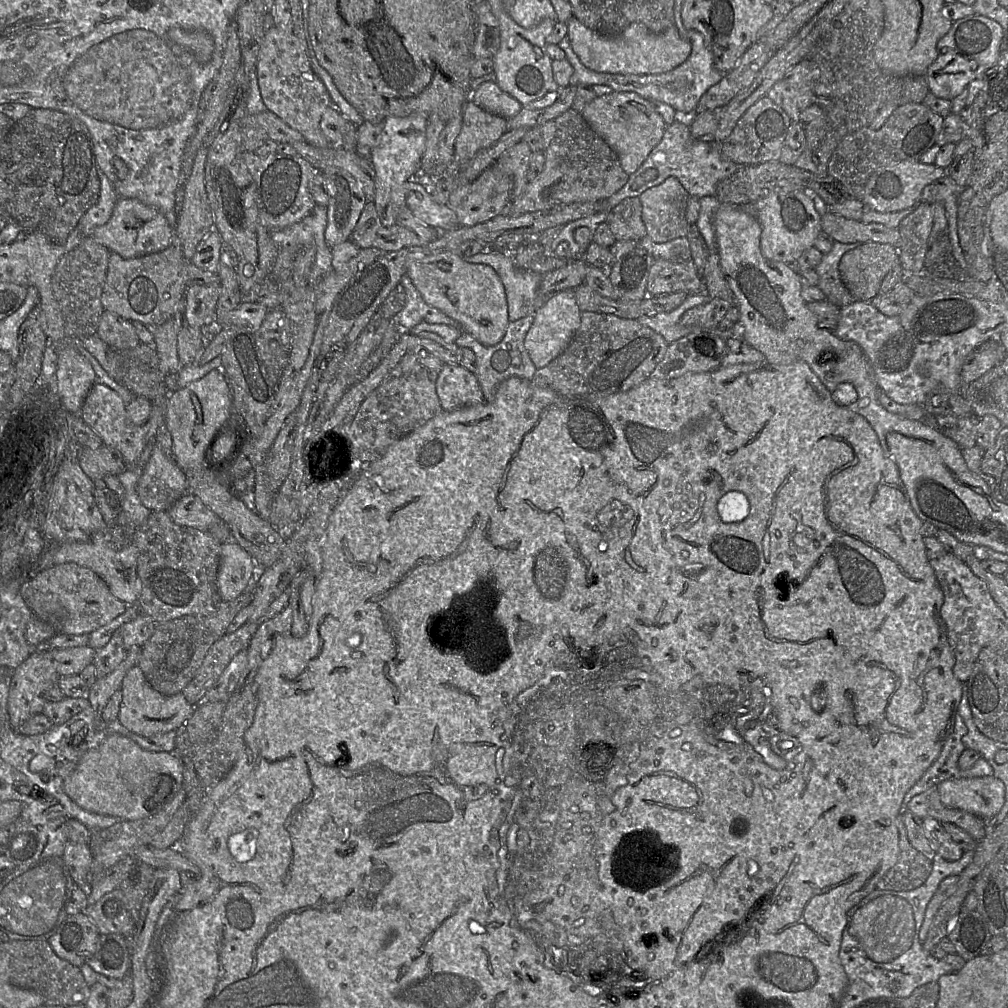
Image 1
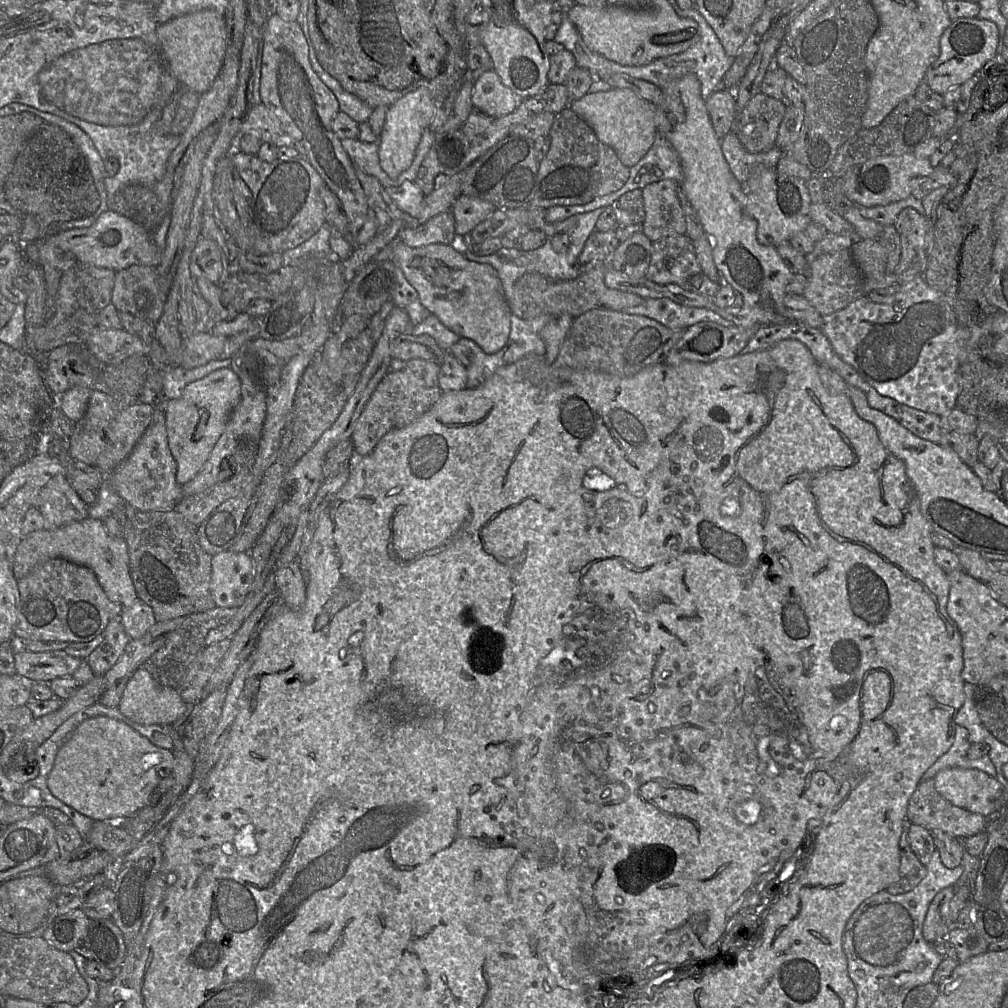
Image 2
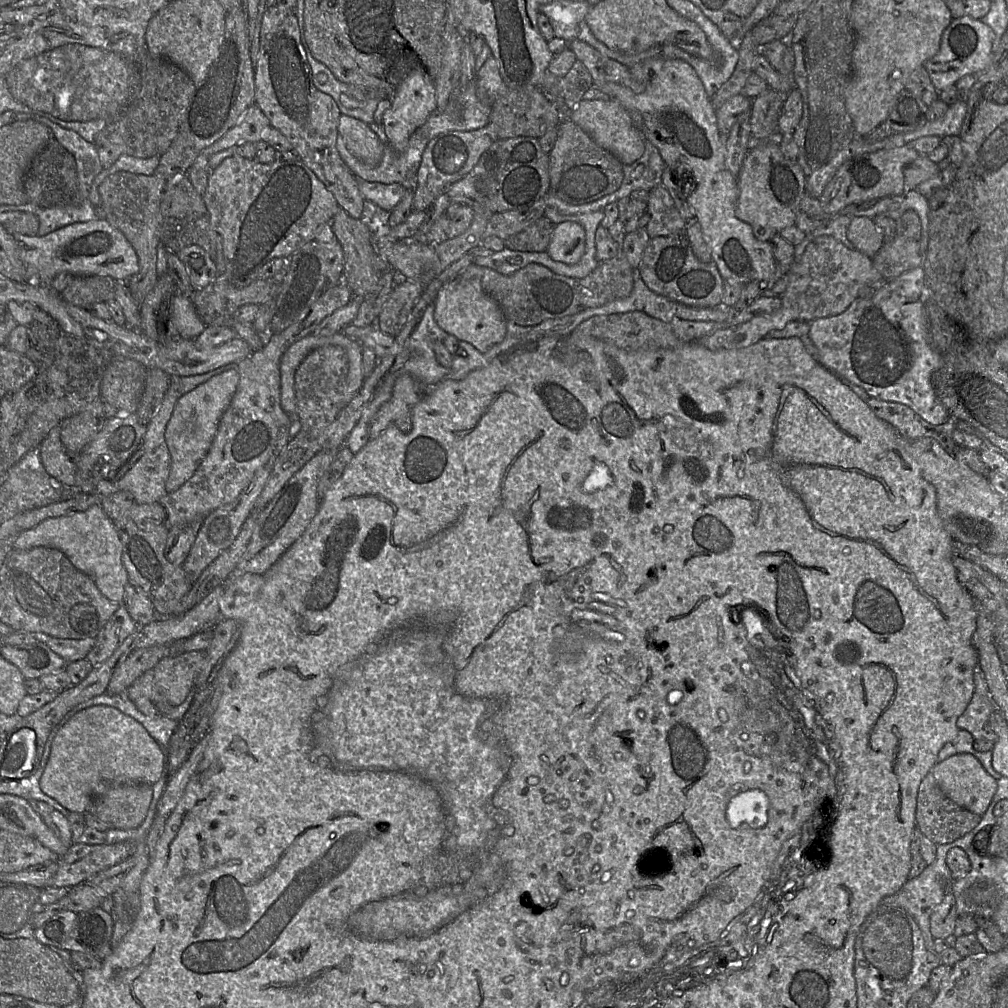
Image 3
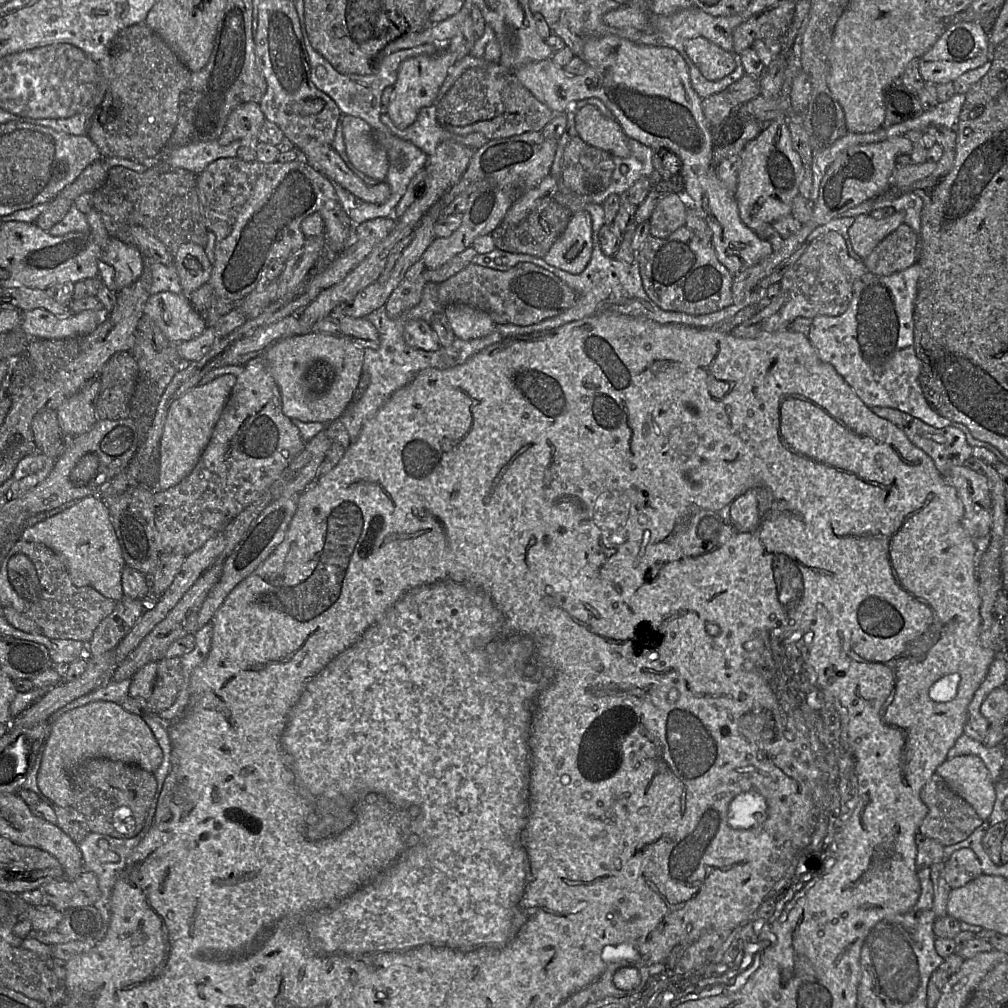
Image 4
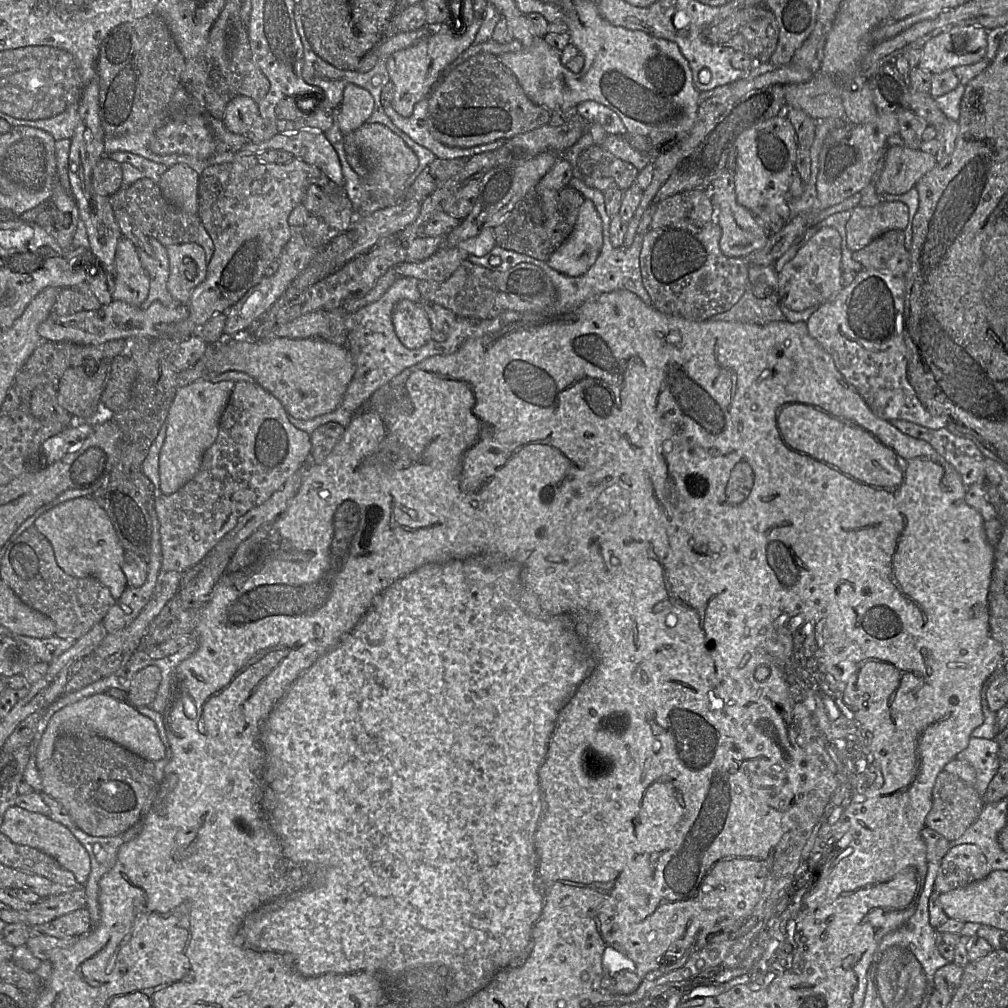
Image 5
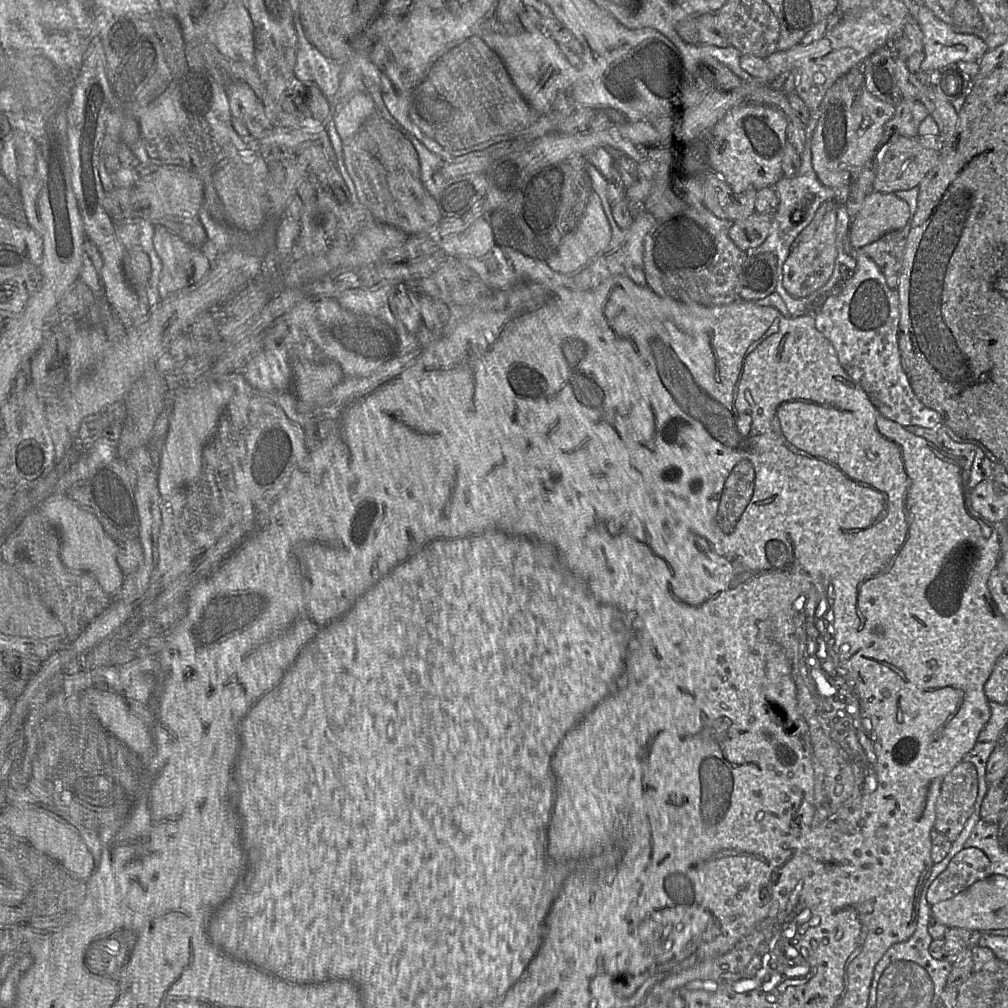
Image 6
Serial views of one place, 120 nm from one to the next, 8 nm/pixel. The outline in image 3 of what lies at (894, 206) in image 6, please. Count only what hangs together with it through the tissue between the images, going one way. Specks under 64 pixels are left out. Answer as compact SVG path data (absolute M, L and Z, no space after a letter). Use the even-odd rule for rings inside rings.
M852 216L847 237L854 248L872 258L882 247L884 233L874 220L866 216Z

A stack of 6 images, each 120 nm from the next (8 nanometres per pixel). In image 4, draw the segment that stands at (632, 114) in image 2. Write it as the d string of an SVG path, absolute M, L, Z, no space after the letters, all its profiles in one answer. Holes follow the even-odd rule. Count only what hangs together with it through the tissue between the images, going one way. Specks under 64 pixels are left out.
M585 105L575 113L575 128L583 141L609 152L613 157L630 155L628 137L620 124L604 116L595 106Z

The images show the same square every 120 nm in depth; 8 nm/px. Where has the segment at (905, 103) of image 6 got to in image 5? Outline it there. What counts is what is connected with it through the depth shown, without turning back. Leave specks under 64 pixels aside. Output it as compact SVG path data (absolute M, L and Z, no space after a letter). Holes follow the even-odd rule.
M911 109L897 112L899 131L898 134L888 138L888 147L905 145L910 149L920 149L922 135L928 125L927 121L919 117Z

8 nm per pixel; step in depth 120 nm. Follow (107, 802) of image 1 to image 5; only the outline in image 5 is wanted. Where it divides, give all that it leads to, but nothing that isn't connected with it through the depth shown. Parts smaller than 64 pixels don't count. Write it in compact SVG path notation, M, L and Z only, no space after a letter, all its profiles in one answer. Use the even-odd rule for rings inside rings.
M95 694L60 709L51 718L37 748L36 763L39 772L46 767L60 735L97 735L128 749L139 757L155 762L165 757L163 745L153 721L140 714L135 707L118 701L107 694Z

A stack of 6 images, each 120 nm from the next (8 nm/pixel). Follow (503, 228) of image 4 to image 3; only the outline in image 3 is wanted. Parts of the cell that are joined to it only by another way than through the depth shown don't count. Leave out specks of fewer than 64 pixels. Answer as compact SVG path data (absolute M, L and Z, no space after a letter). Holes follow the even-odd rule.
M543 215L523 231L503 240L504 246L520 252L547 251L554 228L551 220Z

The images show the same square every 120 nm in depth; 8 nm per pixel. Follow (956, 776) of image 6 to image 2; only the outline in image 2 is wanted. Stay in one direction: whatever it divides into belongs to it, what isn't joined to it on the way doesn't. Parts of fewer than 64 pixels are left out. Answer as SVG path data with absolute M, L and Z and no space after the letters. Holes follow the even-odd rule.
M933 779L920 781L912 794L906 817L929 832L941 830L955 838L986 831L986 817L952 805L935 789Z

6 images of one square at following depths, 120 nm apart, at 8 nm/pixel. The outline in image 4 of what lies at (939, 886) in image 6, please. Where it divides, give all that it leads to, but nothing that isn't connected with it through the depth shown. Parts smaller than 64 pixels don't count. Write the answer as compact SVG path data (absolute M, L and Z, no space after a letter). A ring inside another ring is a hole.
M970 848L954 851L944 865L944 877L951 889L962 887L982 875L980 861Z

